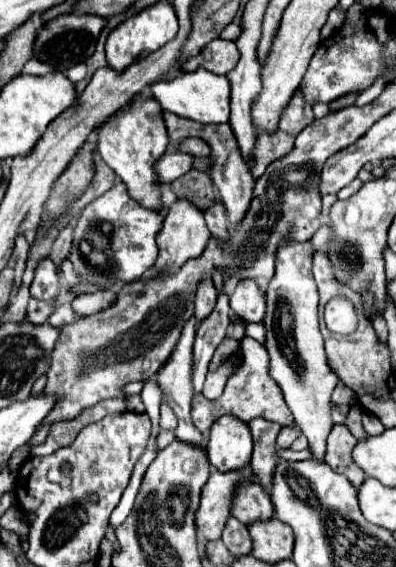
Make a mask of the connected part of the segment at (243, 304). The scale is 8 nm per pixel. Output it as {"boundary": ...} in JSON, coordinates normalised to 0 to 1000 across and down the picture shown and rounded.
{"boundary":[[[609,494],[578,522],[578,536],[583,547],[624,568],[659,568],[669,557],[669,519],[644,494]]]}

